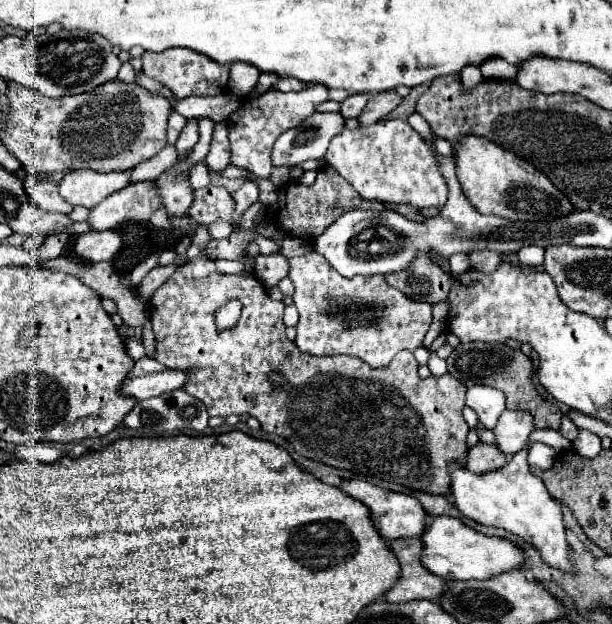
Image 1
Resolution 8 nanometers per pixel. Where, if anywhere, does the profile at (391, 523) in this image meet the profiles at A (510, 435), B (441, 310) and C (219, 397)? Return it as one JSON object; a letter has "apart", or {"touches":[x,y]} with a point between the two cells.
{"A":"apart","B":"apart","C":{"touches":[372,483]}}

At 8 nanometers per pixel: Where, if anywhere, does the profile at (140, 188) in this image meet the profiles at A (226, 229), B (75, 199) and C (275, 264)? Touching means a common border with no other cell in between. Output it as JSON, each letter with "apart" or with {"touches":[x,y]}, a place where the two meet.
{"A":"apart","B":{"touches":[109,195]},"C":"apart"}

